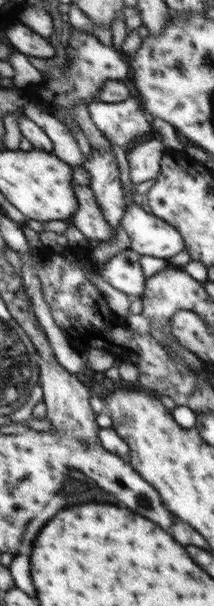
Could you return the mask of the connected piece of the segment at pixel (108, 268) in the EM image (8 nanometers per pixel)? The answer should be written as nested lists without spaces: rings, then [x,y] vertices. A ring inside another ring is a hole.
[[[127,249],[108,259],[99,274],[111,287],[127,295],[142,297],[147,278],[141,270],[140,255]]]

